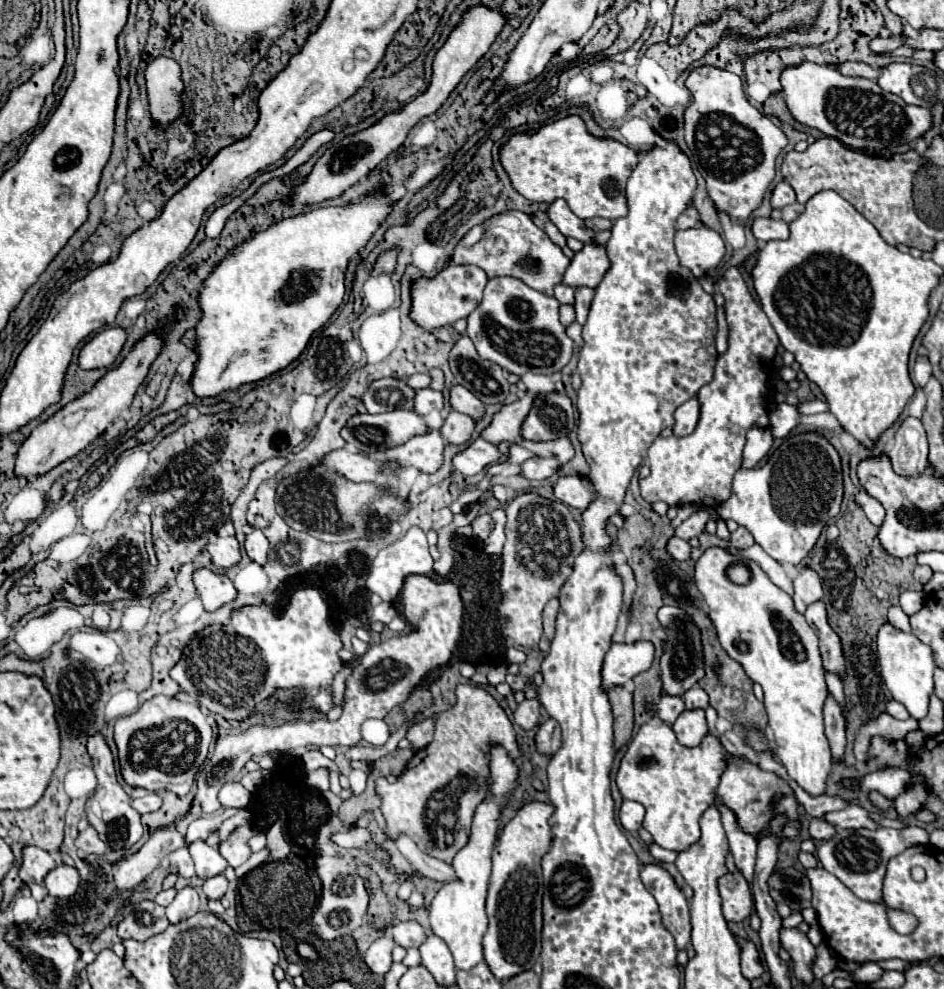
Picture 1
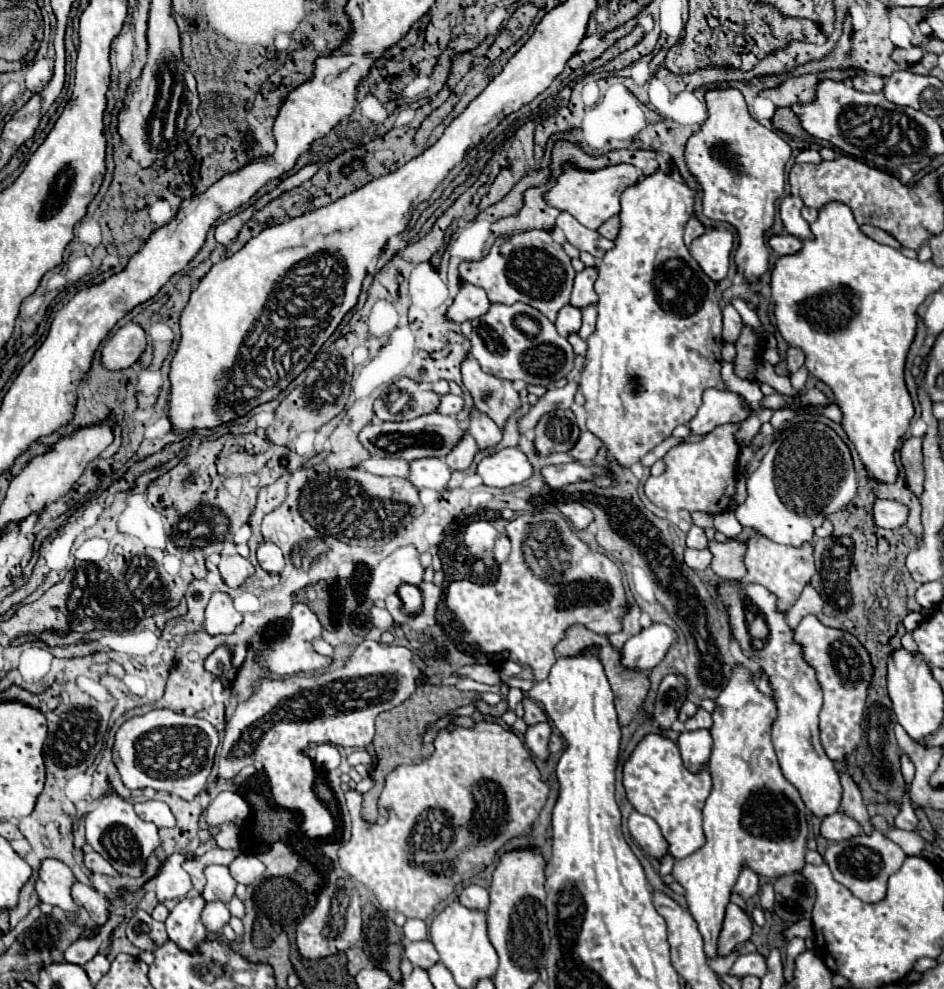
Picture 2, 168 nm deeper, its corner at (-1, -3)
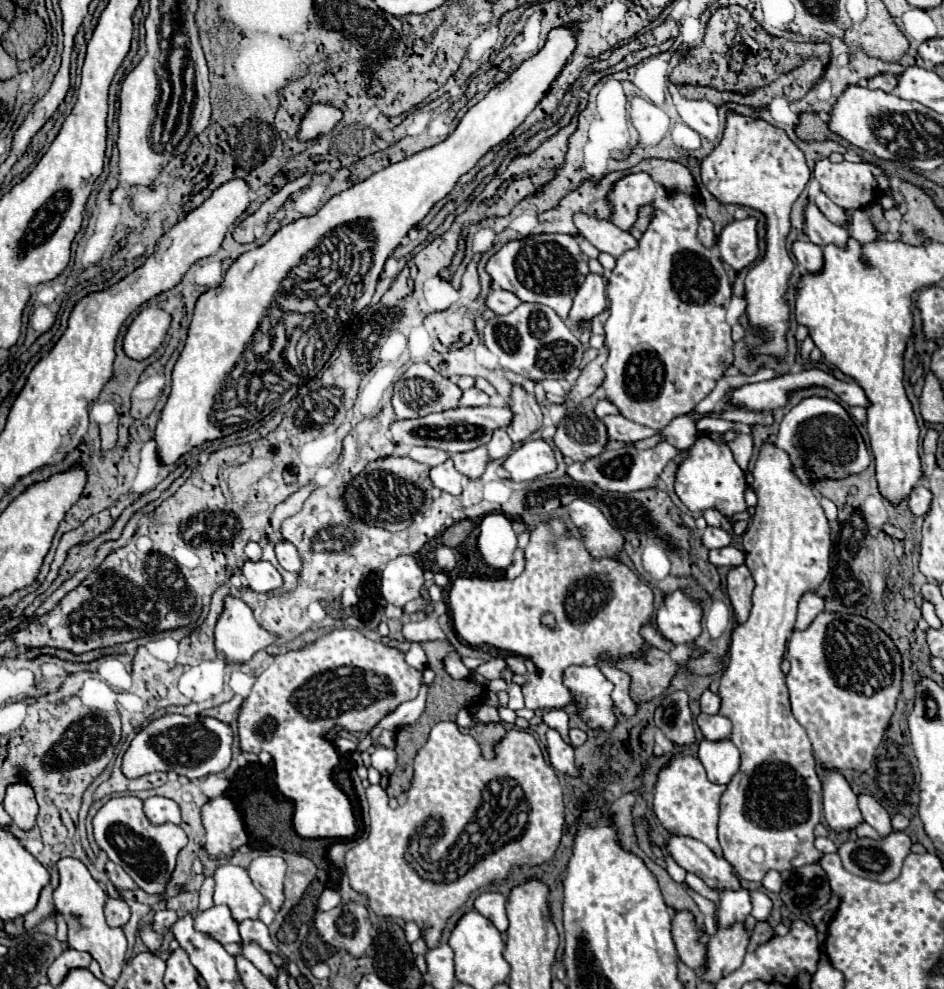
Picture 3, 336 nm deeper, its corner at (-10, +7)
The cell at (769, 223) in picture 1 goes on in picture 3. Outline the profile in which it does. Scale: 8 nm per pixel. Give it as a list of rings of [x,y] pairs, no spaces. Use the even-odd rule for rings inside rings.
[[[796,240],[792,244],[792,252],[804,270],[818,272],[822,268],[822,248],[818,244],[812,244],[810,240]]]

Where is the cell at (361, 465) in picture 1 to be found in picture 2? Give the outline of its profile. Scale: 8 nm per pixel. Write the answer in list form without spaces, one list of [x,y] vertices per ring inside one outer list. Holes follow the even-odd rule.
[[[369,458],[361,462],[359,468],[379,474],[379,476],[409,476],[409,462],[407,460],[391,460],[391,458]]]

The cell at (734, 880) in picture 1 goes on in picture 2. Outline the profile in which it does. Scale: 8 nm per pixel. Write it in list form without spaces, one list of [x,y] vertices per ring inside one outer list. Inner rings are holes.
[[[729,902],[723,928],[719,934],[719,942],[717,942],[717,956],[729,956],[737,948],[737,944],[747,942],[749,938],[751,938],[749,916],[739,906]]]

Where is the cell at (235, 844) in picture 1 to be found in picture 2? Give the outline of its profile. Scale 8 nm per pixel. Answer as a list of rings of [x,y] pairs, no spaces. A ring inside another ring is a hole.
[[[241,854],[239,858],[235,858],[235,860],[231,862],[229,870],[231,870],[231,876],[233,876],[239,884],[251,886],[251,884],[257,884],[257,882],[263,880],[265,864],[263,864],[257,856]]]

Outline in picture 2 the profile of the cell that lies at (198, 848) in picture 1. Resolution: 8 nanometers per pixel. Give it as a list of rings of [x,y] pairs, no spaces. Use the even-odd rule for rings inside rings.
[[[213,864],[213,866],[205,868],[205,876],[207,876],[207,886],[203,892],[205,902],[221,900],[221,902],[229,904],[231,898],[235,896],[235,886],[237,886],[233,876],[229,874],[229,868]]]

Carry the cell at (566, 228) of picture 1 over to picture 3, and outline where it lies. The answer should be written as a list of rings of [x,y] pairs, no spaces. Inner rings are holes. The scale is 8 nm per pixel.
[[[578,212],[574,214],[574,224],[590,244],[594,244],[600,252],[608,252],[612,256],[620,256],[638,244],[636,238],[614,226],[610,220],[600,220],[596,216]]]

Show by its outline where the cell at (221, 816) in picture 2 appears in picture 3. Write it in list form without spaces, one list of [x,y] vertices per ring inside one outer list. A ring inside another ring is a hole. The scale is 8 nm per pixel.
[[[218,796],[204,804],[202,822],[206,828],[204,848],[212,858],[226,858],[246,844],[246,830],[240,812],[228,796]]]

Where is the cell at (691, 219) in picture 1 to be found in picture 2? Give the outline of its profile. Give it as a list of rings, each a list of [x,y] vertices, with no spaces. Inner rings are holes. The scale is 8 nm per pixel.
[[[693,216],[689,222],[687,222],[687,228],[685,228],[685,244],[689,246],[695,238],[699,238],[701,234],[705,232],[705,226]]]

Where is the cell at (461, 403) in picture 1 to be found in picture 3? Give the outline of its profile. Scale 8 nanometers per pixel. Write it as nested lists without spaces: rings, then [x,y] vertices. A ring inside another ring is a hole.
[[[496,428],[496,432],[492,434],[492,440],[488,442],[488,452],[490,452],[490,458],[504,458],[508,456],[512,450],[512,440],[510,436],[506,434],[504,428]]]

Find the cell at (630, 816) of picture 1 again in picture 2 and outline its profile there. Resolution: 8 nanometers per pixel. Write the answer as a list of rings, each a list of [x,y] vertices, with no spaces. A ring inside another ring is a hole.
[[[631,812],[629,816],[629,832],[639,842],[639,846],[655,860],[669,856],[669,844],[663,838],[657,822],[639,812]]]

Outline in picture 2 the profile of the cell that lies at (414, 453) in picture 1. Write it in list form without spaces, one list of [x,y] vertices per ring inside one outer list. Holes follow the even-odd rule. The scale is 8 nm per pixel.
[[[423,458],[423,460],[415,460],[411,462],[411,474],[409,480],[419,488],[429,488],[429,490],[445,490],[447,482],[449,482],[451,470],[445,464],[445,460],[439,458]]]

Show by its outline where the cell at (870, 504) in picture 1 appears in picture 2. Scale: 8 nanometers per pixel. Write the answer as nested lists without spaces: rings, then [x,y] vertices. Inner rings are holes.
[[[899,500],[875,502],[875,524],[883,528],[899,528],[907,524],[909,508]]]

